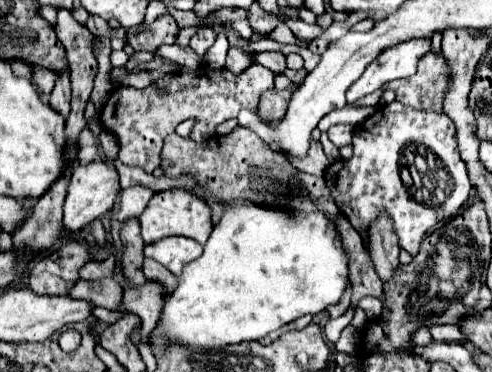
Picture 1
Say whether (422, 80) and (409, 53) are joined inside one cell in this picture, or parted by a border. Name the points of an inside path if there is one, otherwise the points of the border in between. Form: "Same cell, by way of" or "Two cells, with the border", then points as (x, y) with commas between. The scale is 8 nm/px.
Two cells, with the border (383, 89), (384, 84), (393, 82), (394, 80), (407, 78), (416, 74), (417, 65), (419, 64), (419, 61), (430, 51)

